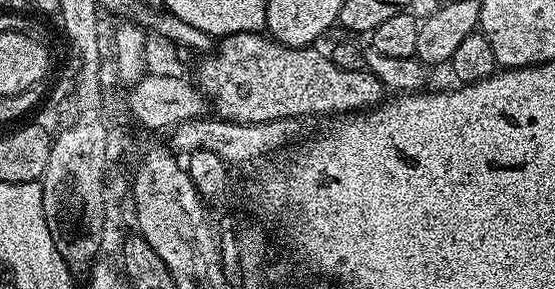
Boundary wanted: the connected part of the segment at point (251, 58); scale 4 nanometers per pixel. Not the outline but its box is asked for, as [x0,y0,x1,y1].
[195,32,383,124]

